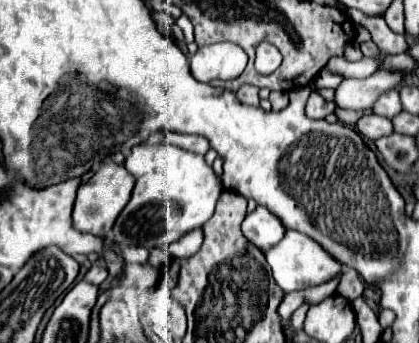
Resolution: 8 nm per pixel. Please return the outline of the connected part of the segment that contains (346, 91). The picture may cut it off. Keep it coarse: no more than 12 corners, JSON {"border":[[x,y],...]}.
{"border":[[379,69],[345,79],[335,91],[341,109],[371,109],[381,93],[401,87],[401,71]]}

